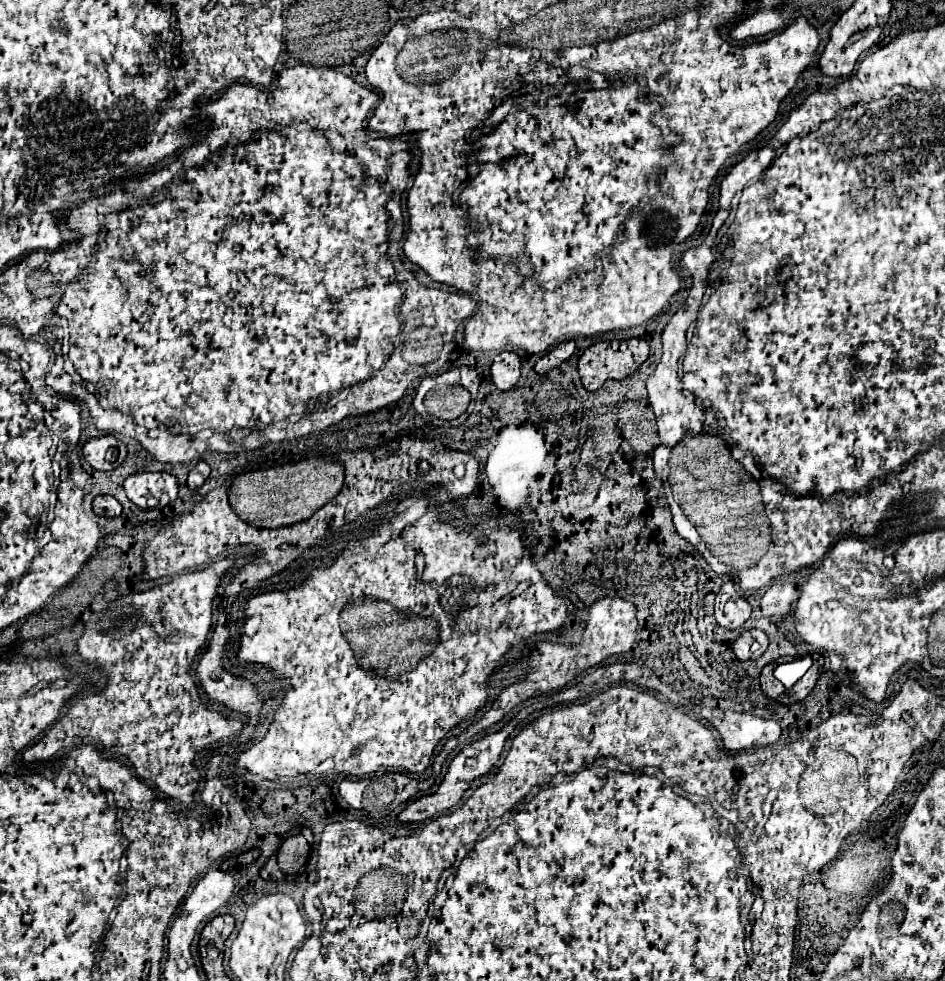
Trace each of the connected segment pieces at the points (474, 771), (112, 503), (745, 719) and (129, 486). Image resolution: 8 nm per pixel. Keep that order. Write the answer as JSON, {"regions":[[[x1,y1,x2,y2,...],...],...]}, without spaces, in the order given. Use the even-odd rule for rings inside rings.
{"regions":[[[516,717,514,721,510,721,510,723,508,723,504,729,500,729,498,733,486,735,486,737,482,737,480,741,476,741,476,743,468,745,466,749,462,749,462,751,454,757,454,761,450,763,448,773,446,773,444,781,440,783,440,787,436,787,432,795,426,795,426,797,422,797,422,799,410,801,410,803,404,807,404,811,398,815,400,821,404,821,404,823,426,821,426,819,432,819,432,817,442,815,442,813,446,813,448,809,452,809,452,807,462,799,464,791,472,785,474,779,480,779,480,777,484,777,484,775,488,775,488,773,498,765,500,753,502,753,502,749,504,749,504,741,508,739,508,735,514,731,514,727,516,727,518,723,520,723,520,719]],[[98,495,94,499,94,513,102,517,118,517,122,513,122,507,112,495]],[[726,711,722,719,714,719,712,725,718,729,724,747,730,751,768,747,778,741,782,731,776,721,732,711]],[[134,473,124,481,124,491,128,499,146,509,146,501,156,497,160,505,168,505,178,495,178,481,170,473]]]}

